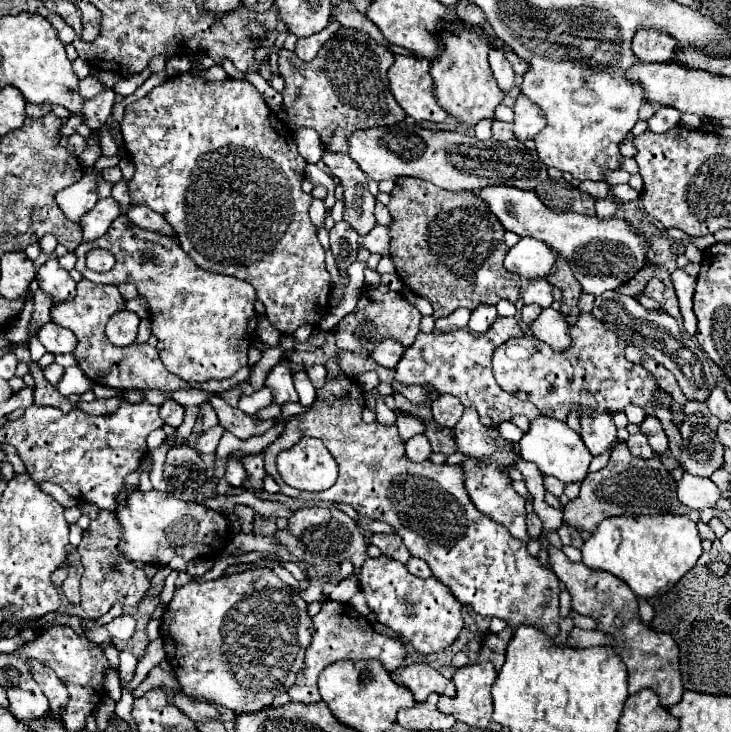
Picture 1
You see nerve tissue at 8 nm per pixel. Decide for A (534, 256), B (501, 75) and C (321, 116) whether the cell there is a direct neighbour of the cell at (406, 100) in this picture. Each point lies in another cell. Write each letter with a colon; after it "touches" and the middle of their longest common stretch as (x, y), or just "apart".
A: apart
B: apart
C: touches (391, 90)

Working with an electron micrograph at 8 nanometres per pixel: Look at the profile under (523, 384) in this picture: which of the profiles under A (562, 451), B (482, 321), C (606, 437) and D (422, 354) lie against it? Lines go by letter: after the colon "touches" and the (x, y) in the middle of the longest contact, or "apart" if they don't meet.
A: touches (553, 418)
B: apart
C: touches (596, 412)
D: touches (499, 384)

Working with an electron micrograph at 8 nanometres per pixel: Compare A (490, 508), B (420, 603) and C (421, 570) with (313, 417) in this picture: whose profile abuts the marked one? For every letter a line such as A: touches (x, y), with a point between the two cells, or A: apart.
A: touches (483, 513)
B: touches (448, 588)
C: touches (425, 563)

